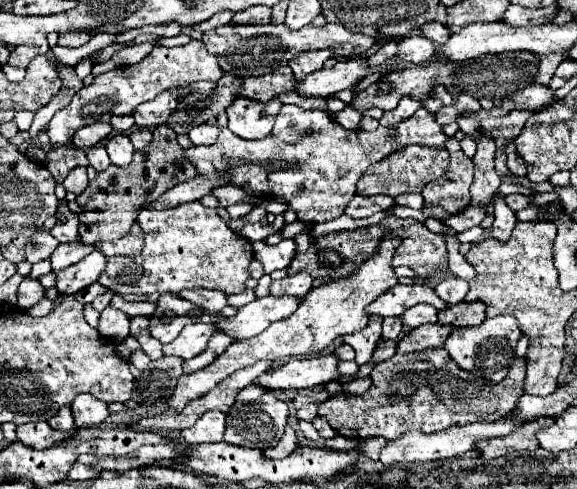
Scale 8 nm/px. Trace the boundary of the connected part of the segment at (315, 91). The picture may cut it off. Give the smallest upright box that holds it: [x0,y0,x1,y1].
[294,59,364,97]

